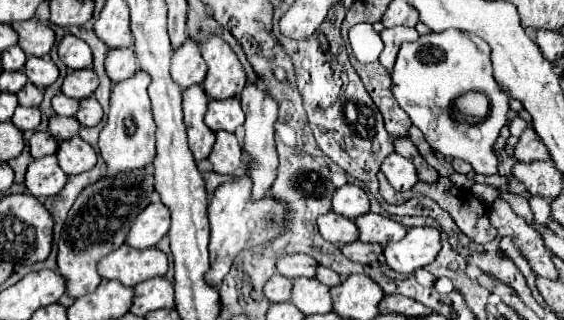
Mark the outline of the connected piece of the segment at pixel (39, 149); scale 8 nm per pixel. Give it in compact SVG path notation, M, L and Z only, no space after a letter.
M35 131L29 139L29 153L33 159L45 157L45 155L53 155L57 151L57 141L49 135L49 133L41 133Z

